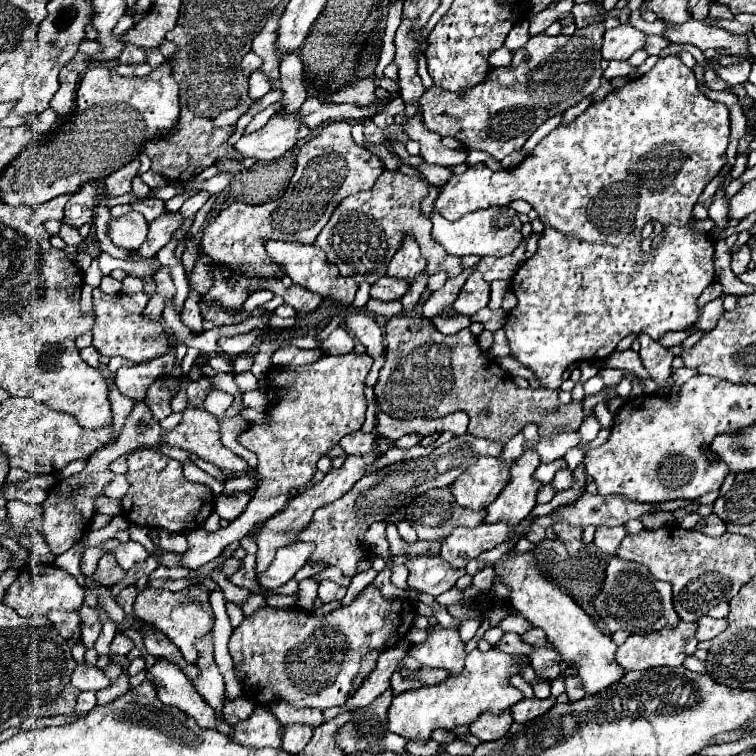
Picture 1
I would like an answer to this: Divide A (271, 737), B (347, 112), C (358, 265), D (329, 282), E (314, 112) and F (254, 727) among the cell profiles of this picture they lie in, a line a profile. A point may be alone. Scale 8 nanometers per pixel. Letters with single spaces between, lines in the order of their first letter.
A F
B E
C
D

